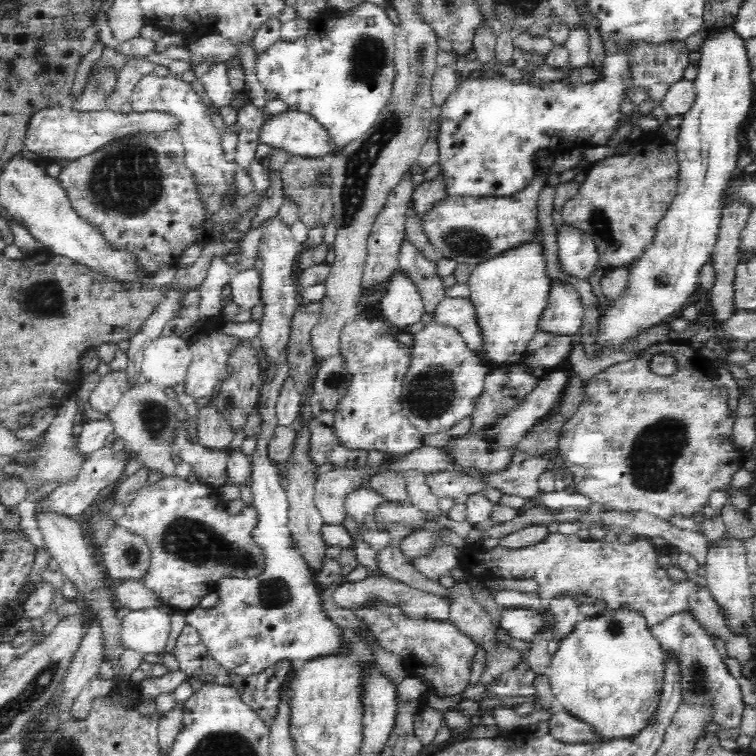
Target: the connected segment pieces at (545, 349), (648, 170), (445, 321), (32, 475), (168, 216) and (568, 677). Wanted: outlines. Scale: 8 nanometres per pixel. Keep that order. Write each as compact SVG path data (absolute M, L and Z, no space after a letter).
M555 335L546 346L540 347L534 354L527 354L523 363L530 372L536 366L542 366L547 371L555 370L567 364L574 342L572 335Z
M672 144L672 152L652 152L652 148L634 148L633 146L630 146L630 148L626 148L625 151L614 153L602 160L596 161L595 163L586 166L586 178L584 178L584 182L580 184L577 196L574 196L574 198L572 198L561 211L564 224L573 225L584 231L594 242L596 251L598 252L598 265L604 270L629 266L634 260L637 260L644 253L644 250L646 250L646 248L653 242L658 224L661 222L664 214L666 214L666 210L671 206L672 200L674 200L675 193L677 192L678 172L679 164L678 160L676 160L675 144Z
M444 298L438 304L433 318L434 323L442 327L454 328L470 350L478 351L482 346L474 306L468 298Z
M66 400L60 408L57 408L57 415L46 430L45 442L42 446L41 454L37 457L36 468L34 470L25 470L17 464L11 463L2 468L2 481L8 478L20 478L28 487L38 486L47 483L55 483L58 486L61 482L73 479L78 468L82 468L86 454L75 452L75 442L77 437L72 433L74 416L77 412L73 400Z
M164 129L163 131L134 131L133 133L126 133L111 140L108 144L101 146L98 150L90 154L78 157L76 160L71 160L69 163L61 167L59 181L61 186L65 189L71 206L75 212L82 219L94 224L102 232L103 236L114 245L114 248L128 250L134 254L144 265L146 271L154 273L163 266L176 266L184 250L196 245L201 240L202 226L207 222L207 204L202 198L202 186L199 185L193 169L188 168L185 161L185 150L181 136L176 129Z
M620 606L616 609L608 608L596 617L580 618L572 632L558 642L558 650L551 657L548 676L551 692L559 706L592 726L597 735L603 738L602 741L636 736L642 732L658 708L666 666L661 644L651 633L642 612Z

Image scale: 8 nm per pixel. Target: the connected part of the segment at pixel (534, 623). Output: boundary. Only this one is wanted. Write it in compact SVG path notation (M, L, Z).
M504 607L500 611L498 626L507 630L514 638L530 640L536 631L543 625L541 616L533 610L520 607Z

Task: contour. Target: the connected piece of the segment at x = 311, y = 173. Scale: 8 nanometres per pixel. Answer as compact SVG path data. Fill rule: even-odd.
M288 155L281 169L283 192L286 200L296 203L299 207L299 219L312 228L320 222L327 226L333 221L333 201L331 200L332 177L330 177L329 159L311 159L296 155Z

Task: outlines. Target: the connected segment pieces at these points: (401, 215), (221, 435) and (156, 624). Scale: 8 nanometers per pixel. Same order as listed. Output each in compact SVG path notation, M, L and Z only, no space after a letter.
M410 168L404 176L400 177L400 182L388 194L384 208L376 216L367 240L367 260L361 278L361 289L369 289L372 285L386 280L396 270L399 270L399 251L403 241L406 240L405 223L407 222L407 211L411 205L414 192L415 184L413 183L413 172Z
M204 403L198 414L198 443L210 450L226 450L232 442L234 429L226 421L226 416L218 413L216 405Z
M165 606L130 611L120 622L121 644L140 654L162 656L170 636L170 615Z

